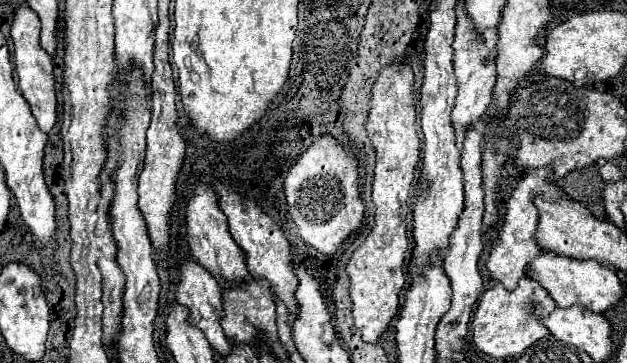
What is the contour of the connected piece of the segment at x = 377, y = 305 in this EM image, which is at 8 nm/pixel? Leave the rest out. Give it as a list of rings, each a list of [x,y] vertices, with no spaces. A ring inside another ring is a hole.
[[[389,63],[381,69],[377,83],[373,85],[371,95],[371,111],[367,121],[367,135],[369,141],[375,147],[377,155],[377,167],[375,167],[375,181],[373,181],[373,203],[377,207],[375,211],[375,227],[363,241],[363,245],[353,253],[347,273],[351,277],[351,301],[353,301],[353,321],[355,327],[361,331],[363,341],[377,343],[379,337],[387,331],[391,319],[395,317],[399,309],[399,293],[405,285],[405,251],[407,251],[407,213],[409,213],[409,195],[411,195],[411,183],[415,181],[415,171],[419,165],[419,135],[417,135],[417,107],[415,107],[415,95],[413,95],[413,71],[409,63]]]

